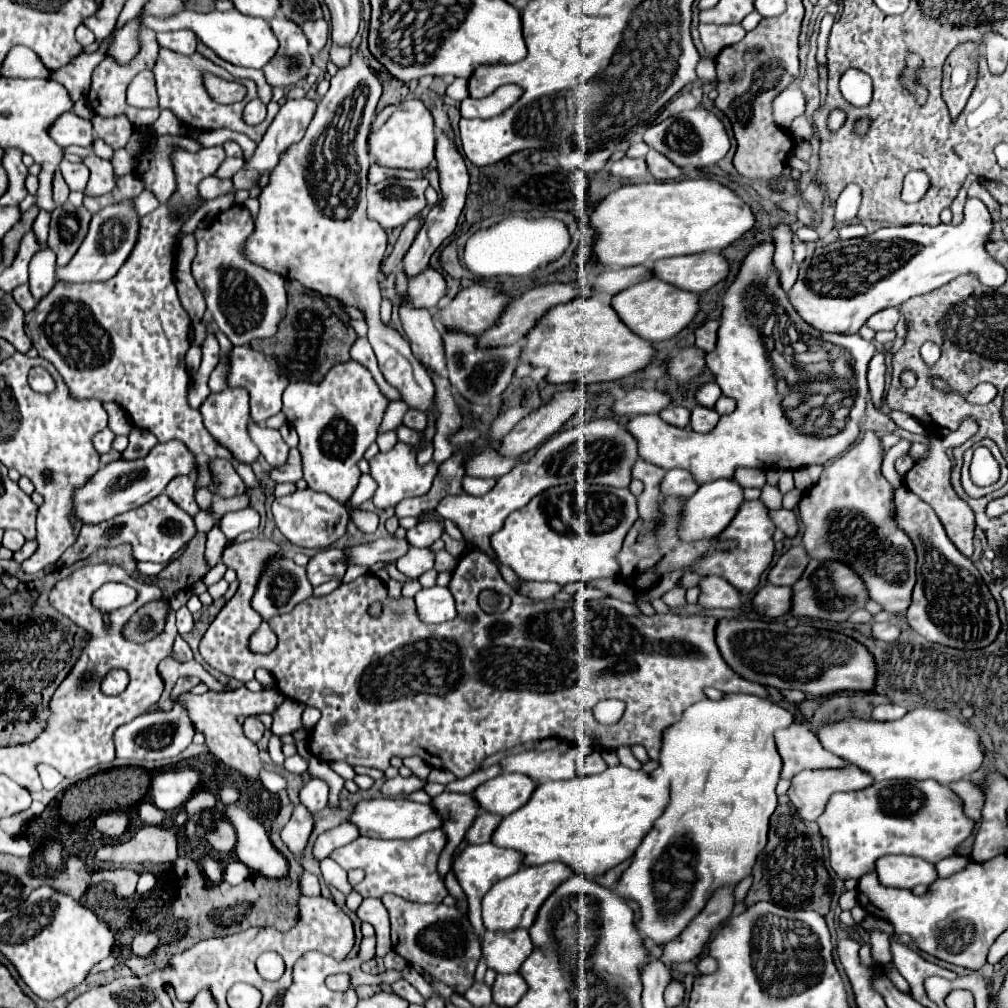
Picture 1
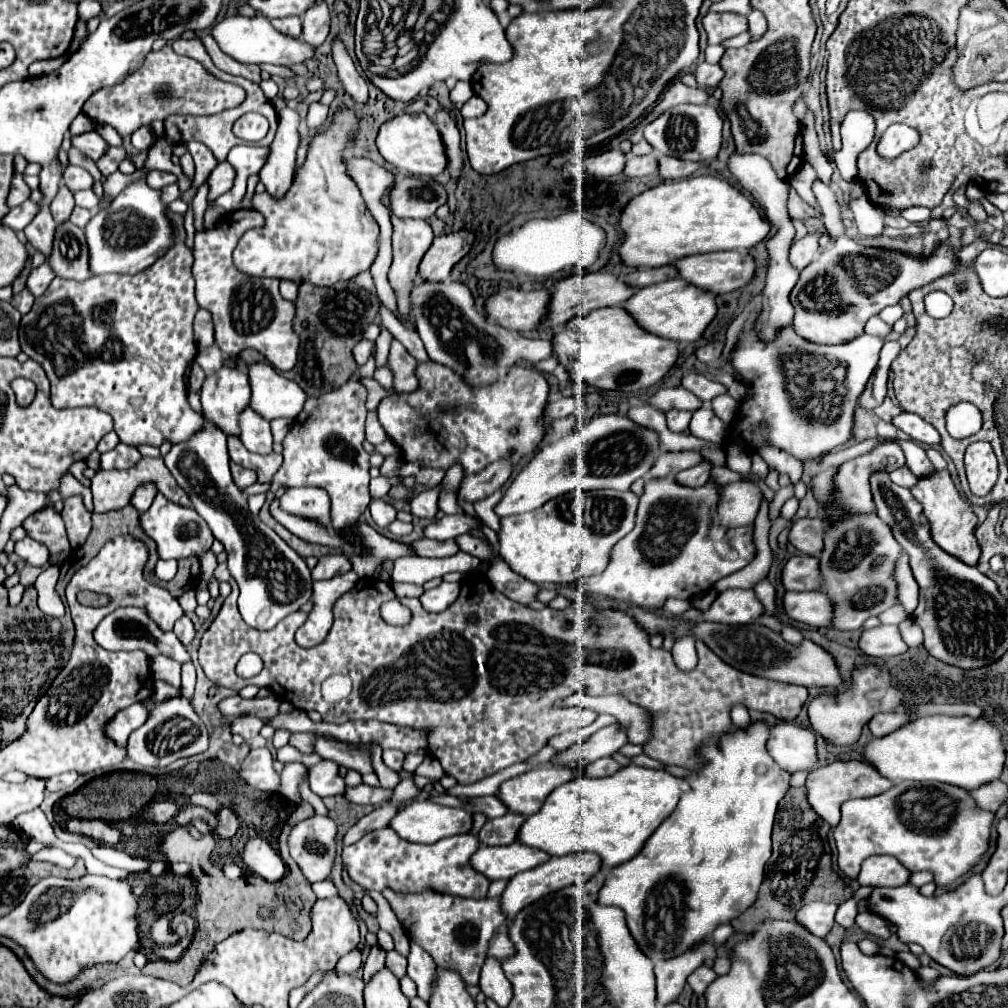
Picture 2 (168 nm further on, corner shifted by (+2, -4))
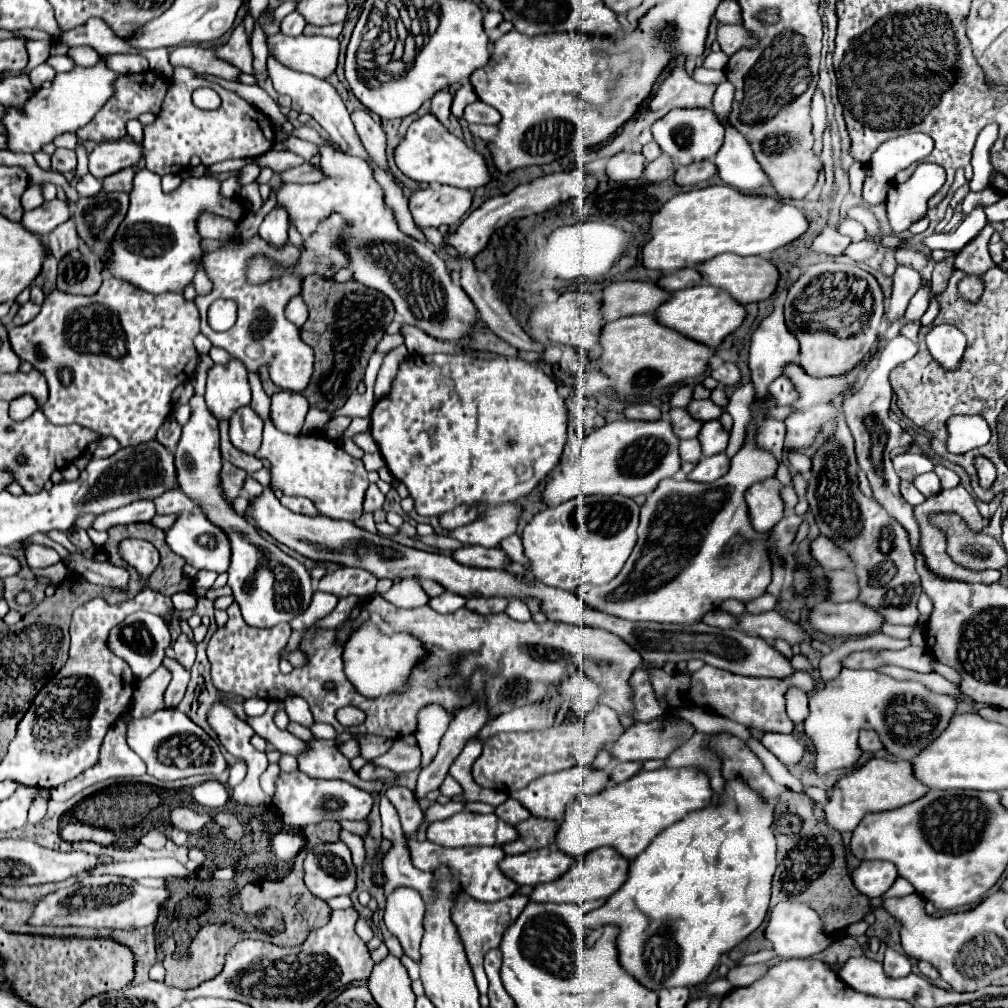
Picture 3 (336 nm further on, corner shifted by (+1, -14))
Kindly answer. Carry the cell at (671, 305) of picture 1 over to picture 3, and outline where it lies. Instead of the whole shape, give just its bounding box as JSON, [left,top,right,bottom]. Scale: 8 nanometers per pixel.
[654,284,746,346]

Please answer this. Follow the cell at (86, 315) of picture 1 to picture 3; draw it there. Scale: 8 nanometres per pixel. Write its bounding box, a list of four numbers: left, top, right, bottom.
[8,278,200,448]

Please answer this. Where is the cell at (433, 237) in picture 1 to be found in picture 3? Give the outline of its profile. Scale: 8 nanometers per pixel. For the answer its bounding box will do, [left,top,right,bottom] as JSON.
[432,88,452,126]

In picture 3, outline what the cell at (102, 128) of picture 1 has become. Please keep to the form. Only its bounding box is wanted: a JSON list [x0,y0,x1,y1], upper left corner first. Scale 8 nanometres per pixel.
[102,168,134,194]

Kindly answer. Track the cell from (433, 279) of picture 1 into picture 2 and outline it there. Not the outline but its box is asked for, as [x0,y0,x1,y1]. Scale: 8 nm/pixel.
[419,230,473,282]

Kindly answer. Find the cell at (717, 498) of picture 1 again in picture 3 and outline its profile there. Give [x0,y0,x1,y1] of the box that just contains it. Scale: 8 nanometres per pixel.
[746,476,784,532]

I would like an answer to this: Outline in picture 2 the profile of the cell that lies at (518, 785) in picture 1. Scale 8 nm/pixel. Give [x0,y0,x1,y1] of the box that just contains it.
[497,768,581,816]

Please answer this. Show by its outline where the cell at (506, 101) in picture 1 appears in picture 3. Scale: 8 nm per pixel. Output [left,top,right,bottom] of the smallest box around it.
[462,100,500,124]

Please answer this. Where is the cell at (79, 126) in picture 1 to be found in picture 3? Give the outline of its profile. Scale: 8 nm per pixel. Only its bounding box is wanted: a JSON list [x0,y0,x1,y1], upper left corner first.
[90,138,142,180]

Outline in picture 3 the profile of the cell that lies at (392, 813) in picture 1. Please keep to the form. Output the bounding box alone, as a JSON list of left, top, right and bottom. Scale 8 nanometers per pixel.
[428,812,518,848]

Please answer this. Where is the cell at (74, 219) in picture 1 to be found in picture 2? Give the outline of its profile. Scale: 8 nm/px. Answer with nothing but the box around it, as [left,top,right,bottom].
[49,222,89,280]

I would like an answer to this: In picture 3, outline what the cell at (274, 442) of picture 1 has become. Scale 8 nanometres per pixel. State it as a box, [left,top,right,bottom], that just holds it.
[228,406,262,454]

